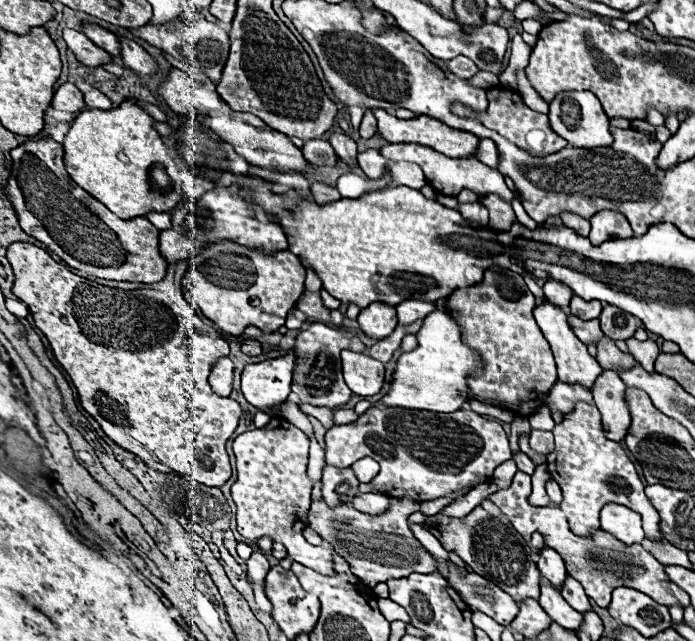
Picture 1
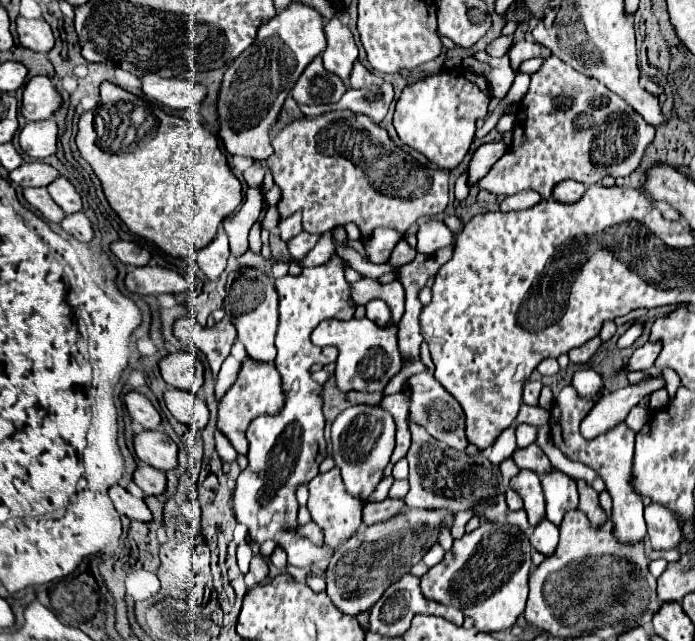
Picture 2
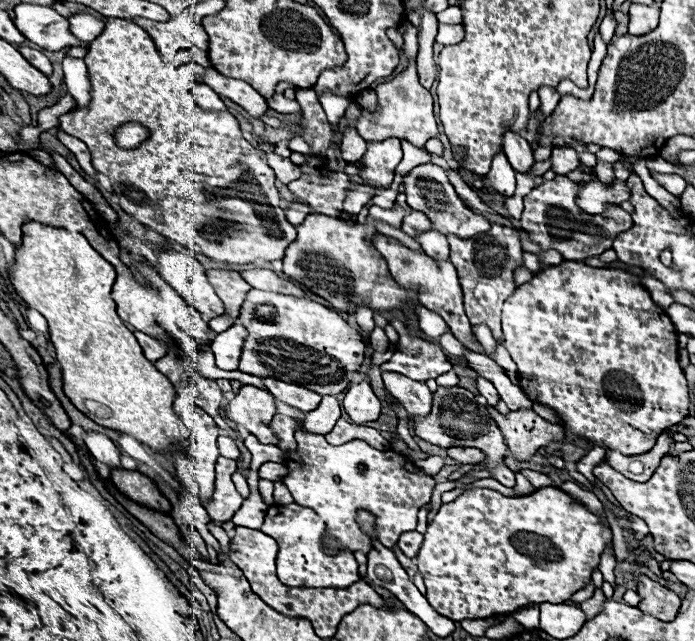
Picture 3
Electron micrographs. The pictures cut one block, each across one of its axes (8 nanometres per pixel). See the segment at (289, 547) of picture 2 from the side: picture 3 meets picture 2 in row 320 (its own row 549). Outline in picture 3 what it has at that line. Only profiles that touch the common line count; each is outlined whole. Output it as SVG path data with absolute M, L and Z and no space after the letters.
M296 502L288 506L272 504L266 512L266 518L260 530L272 536L280 546L278 558L276 558L276 572L282 584L294 586L294 588L328 588L328 586L348 588L350 584L360 580L358 564L352 552L340 552L336 556L328 556L322 552L320 540L322 540L326 526L314 510L304 508Z

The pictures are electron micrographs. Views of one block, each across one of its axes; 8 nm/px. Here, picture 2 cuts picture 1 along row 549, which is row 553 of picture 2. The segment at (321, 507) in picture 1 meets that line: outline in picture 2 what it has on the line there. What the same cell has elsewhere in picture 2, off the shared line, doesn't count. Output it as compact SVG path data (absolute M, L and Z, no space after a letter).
M406 510L348 538L332 554L326 568L326 592L332 604L352 616L376 604L376 600L384 594L384 588L388 588L416 562L420 562L424 552L432 546L432 542L436 542L436 526L440 524L440 518L442 512L436 510Z

